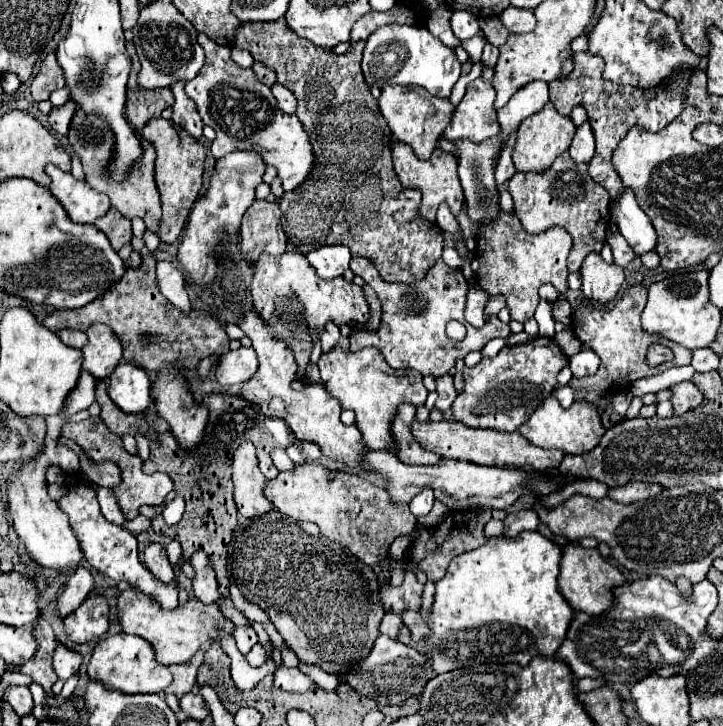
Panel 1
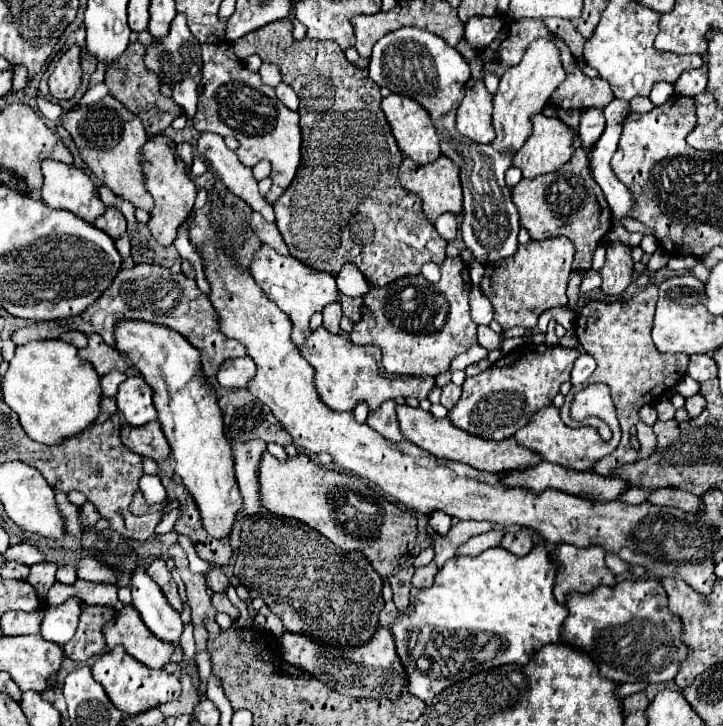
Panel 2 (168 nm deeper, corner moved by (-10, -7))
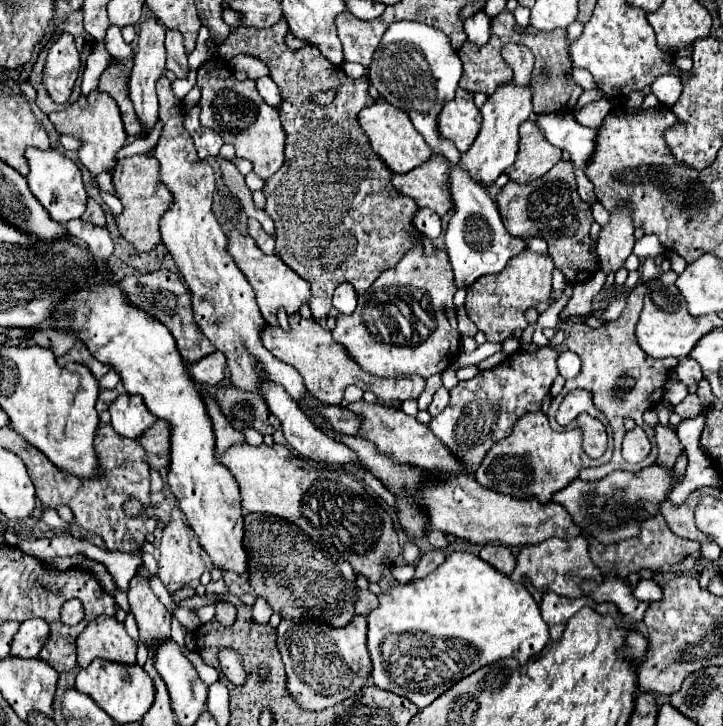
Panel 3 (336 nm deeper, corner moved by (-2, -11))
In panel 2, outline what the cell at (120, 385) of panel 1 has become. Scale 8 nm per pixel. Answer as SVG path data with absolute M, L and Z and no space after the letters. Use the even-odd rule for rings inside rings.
M140 374L130 376L120 384L116 404L130 426L142 426L158 418L152 404L152 388Z

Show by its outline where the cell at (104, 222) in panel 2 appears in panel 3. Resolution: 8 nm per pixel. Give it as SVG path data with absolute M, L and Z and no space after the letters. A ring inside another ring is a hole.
M92 198L88 200L88 208L86 208L86 212L82 214L82 220L92 222L92 224L96 224L96 226L104 226L104 224L106 224L106 220L104 220L104 210L102 210L100 204L94 202Z

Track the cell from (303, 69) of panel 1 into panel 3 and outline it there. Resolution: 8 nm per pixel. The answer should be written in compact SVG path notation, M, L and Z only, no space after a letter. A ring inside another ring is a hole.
M284 18L276 22L270 28L258 30L258 28L234 28L230 38L218 48L220 58L230 60L242 52L260 58L270 68L270 76L276 82L282 104L280 120L282 128L286 132L286 148L284 156L286 162L282 168L272 176L272 180L266 180L264 184L264 196L266 196L266 208L268 216L276 224L276 254L302 278L310 282L310 310L316 320L324 318L328 310L332 308L332 292L338 284L348 282L354 286L356 294L364 294L372 282L378 278L380 272L390 270L402 260L402 256L418 244L418 240L412 238L412 232L416 230L412 226L412 218L418 210L412 198L402 196L392 186L390 178L392 172L384 166L384 162L370 150L368 138L362 132L356 114L364 108L374 104L374 98L368 94L368 78L348 78L338 66L330 64L318 48L312 44L290 50L286 46L286 34L288 24ZM336 88L338 94L332 104L328 106L316 106L310 102L310 94L318 90L330 90Z

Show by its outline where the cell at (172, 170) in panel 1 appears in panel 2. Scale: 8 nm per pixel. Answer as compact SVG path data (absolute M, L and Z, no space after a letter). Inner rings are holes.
M152 136L148 138L148 142L142 148L142 158L144 158L144 174L146 174L146 188L148 192L154 196L154 210L150 214L150 222L148 228L152 230L152 238L158 240L158 244L162 246L170 246L176 238L176 230L180 228L180 224L188 218L188 214L192 212L194 206L194 198L196 198L196 184L194 180L190 180L188 172L186 172L186 164L178 164L176 160L176 150L174 150L174 142L168 136Z

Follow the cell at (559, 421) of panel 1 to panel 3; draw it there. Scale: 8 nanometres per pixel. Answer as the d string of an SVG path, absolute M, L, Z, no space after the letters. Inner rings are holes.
M530 412L522 416L508 438L496 442L488 454L484 456L480 468L476 470L474 478L484 488L494 492L502 492L516 498L538 498L540 504L548 504L554 492L568 486L578 472L588 466L602 466L610 460L612 448L604 452L600 458L590 458L582 450L582 432L580 430L562 430L554 432L548 424L544 412Z

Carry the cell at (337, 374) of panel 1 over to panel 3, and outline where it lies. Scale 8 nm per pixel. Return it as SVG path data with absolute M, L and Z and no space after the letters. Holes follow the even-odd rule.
M300 314L296 316L288 316L290 328L282 330L280 326L272 326L272 324L264 324L262 328L262 344L282 362L294 366L308 392L322 400L324 404L340 404L342 396L344 396L344 388L354 384L362 390L370 390L378 396L378 400L382 402L392 402L392 400L418 400L418 396L422 394L426 380L420 376L398 376L398 378L378 378L378 376L370 376L368 372L360 370L360 366L348 356L348 352L344 352L344 348L340 344L336 344L336 340L332 338L330 330L322 328L316 320L312 318L302 318Z

